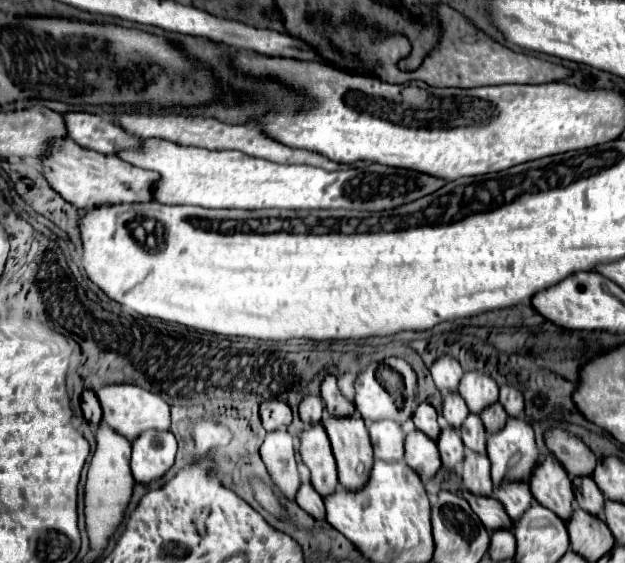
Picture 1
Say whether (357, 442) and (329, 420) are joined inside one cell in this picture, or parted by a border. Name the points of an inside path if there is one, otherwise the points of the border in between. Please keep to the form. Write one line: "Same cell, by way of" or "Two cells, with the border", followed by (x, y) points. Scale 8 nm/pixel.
Same cell, by way of (345, 432)

